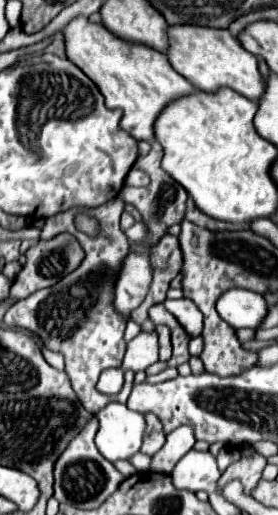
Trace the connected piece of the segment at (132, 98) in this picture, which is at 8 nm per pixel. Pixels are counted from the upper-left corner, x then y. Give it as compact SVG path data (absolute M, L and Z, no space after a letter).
M86 17L72 19L64 29L66 57L74 61L104 93L108 109L122 109L122 129L138 141L154 141L154 121L172 101L196 93L180 73L172 69L168 57L138 43L126 43L112 35L104 25L90 23Z

